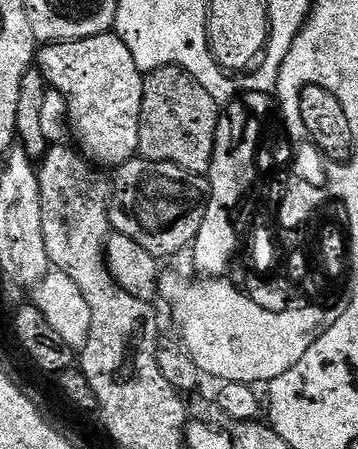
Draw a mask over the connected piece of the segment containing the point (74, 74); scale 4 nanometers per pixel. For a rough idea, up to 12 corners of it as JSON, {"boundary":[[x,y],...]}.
{"boundary":[[109,31],[47,44],[81,155],[138,156],[144,73]]}

